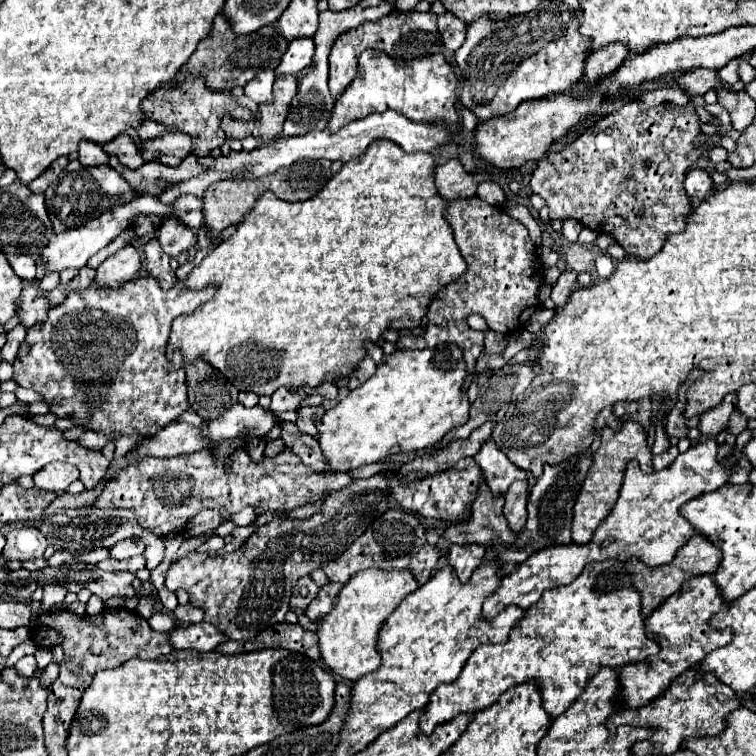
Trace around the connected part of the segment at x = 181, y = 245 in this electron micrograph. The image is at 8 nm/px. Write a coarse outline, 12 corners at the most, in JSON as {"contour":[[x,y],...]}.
{"contour":[[170,217],[160,227],[164,253],[178,257],[198,239],[190,227]]}

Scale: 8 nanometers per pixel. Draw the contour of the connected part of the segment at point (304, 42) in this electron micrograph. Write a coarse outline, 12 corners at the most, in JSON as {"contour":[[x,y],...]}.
{"contour":[[312,39],[290,43],[276,77],[296,75],[312,63]]}

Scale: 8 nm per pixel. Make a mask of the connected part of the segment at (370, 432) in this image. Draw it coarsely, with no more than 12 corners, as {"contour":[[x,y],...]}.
{"contour":[[456,345],[396,351],[318,421],[332,473],[468,421]]}

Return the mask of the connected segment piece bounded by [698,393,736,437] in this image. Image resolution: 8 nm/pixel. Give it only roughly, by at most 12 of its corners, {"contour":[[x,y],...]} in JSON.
{"contour":[[726,395],[700,415],[698,431],[716,437],[736,409],[736,395]]}

